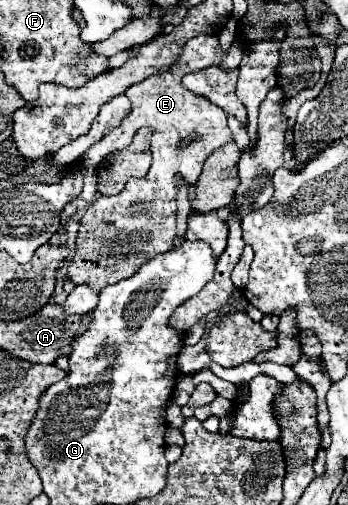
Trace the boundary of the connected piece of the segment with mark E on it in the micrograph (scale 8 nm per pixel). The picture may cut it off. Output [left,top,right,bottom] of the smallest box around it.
[67,34,243,292]

